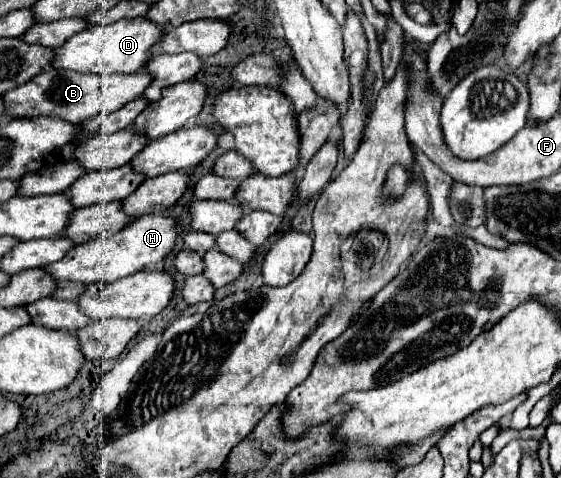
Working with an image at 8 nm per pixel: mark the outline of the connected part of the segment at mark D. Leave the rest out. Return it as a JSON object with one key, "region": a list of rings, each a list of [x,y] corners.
{"region":[[[146,17],[136,19],[120,19],[112,25],[100,27],[92,25],[86,31],[70,37],[60,49],[56,49],[56,57],[52,67],[56,69],[72,69],[82,73],[134,73],[142,69],[150,59],[150,49],[164,37],[164,27],[156,25]]]}

